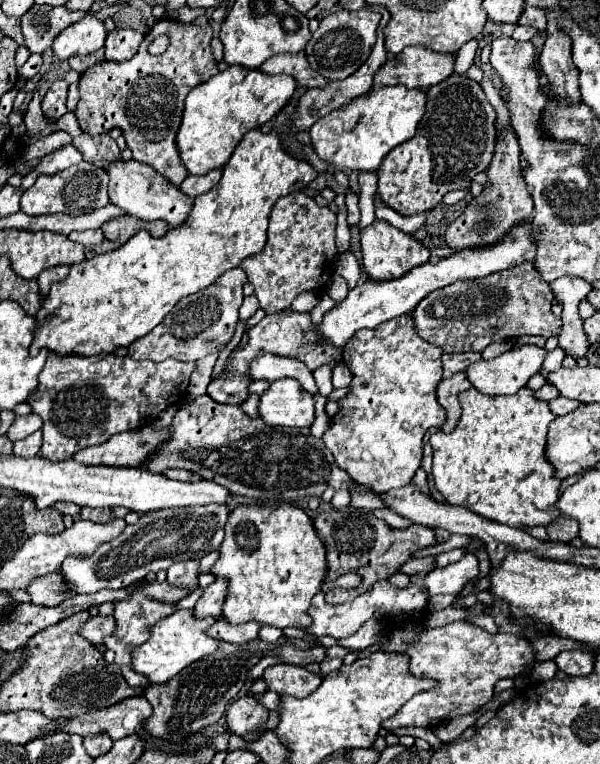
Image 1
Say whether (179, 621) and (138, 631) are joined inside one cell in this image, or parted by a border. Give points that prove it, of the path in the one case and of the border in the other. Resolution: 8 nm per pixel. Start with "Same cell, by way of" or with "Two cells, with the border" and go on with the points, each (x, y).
Two cells, with the border (136, 671), (132, 666), (132, 652), (134, 648), (142, 646), (144, 642), (148, 641), (149, 629), (156, 622), (174, 613), (177, 609)

